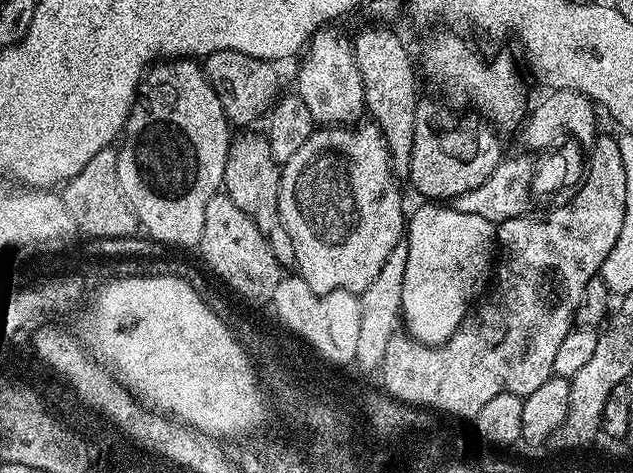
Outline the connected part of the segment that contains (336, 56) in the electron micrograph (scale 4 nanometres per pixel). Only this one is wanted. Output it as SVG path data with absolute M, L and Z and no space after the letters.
M334 27L318 29L310 39L303 59L294 87L298 97L307 104L315 124L322 127L348 127L357 124L365 114L365 101L363 80L349 38L334 30Z

